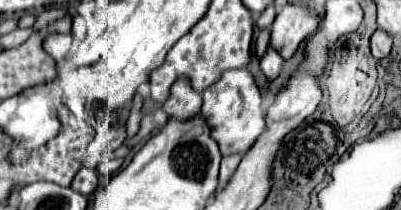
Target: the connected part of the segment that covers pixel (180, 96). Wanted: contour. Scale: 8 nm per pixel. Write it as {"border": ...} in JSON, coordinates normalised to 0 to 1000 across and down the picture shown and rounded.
{"border":[[[449,367],[434,405],[429,405],[429,433],[424,433],[424,462],[414,471],[409,490],[409,529],[419,548],[439,548],[439,557],[469,557],[469,548],[484,548],[499,529],[499,500],[504,500],[504,471],[499,471],[499,443],[484,433],[479,395],[469,367]]]}

